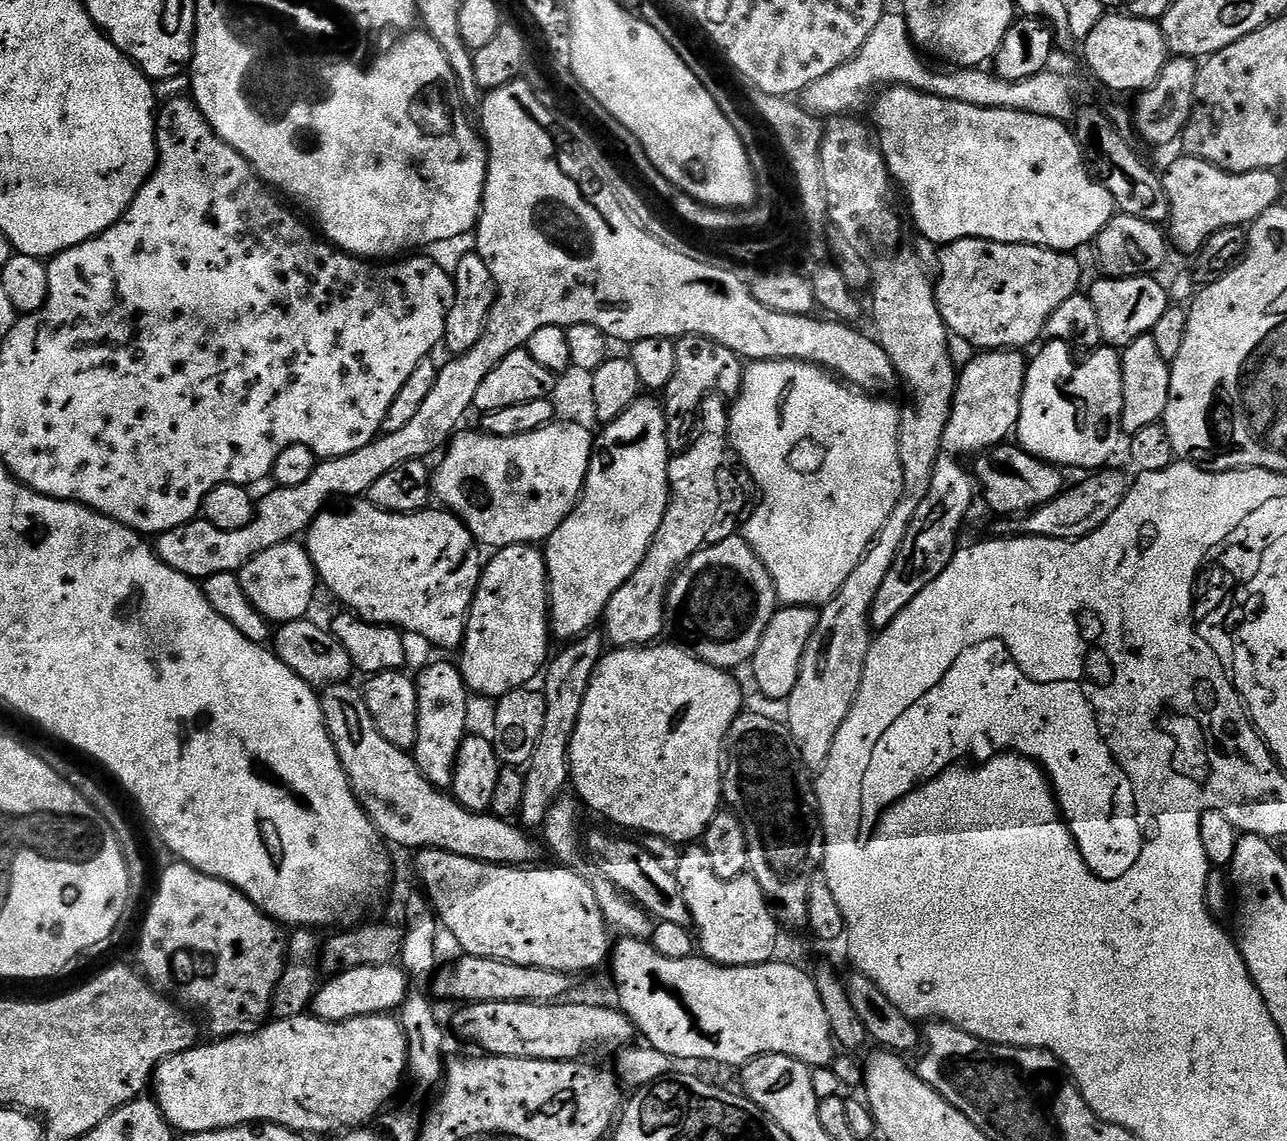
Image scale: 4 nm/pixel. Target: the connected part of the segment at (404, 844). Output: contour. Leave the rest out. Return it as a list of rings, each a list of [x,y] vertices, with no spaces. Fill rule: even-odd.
[[[348,682],[331,684],[323,689],[320,705],[324,711],[328,733],[334,742],[334,750],[348,775],[352,793],[363,806],[364,813],[372,819],[372,825],[380,831],[381,837],[389,845],[397,844],[400,848],[412,848],[411,850],[437,848],[450,854],[484,860],[488,864],[532,866],[537,863],[536,855],[539,854],[541,845],[536,845],[523,827],[515,828],[515,823],[501,820],[498,816],[466,810],[447,791],[435,788],[424,777],[422,770],[418,770],[415,759],[405,749],[390,746],[390,742],[386,742],[386,738],[378,734],[378,726],[374,726],[374,718],[370,718],[370,710],[366,710],[363,691],[359,687],[351,688],[350,685]]]

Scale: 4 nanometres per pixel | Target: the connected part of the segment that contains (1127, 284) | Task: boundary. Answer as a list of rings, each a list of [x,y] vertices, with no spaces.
[[[1155,275],[1127,276],[1121,280],[1099,278],[1087,289],[1087,296],[1094,302],[1094,310],[1098,313],[1098,330],[1102,330],[1102,341],[1105,345],[1117,350],[1130,346],[1138,338],[1147,336],[1154,330],[1162,314],[1170,306],[1170,292],[1156,281]]]

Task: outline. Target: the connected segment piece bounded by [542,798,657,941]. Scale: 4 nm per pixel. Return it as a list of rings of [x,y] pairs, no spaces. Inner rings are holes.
[[[559,798],[553,802],[547,819],[542,825],[545,840],[543,840],[543,843],[546,845],[546,848],[546,843],[548,843],[549,850],[560,859],[557,861],[561,865],[575,868],[587,880],[588,885],[594,890],[594,898],[598,898],[598,906],[602,910],[604,920],[608,924],[609,929],[617,937],[627,938],[629,940],[651,941],[657,921],[653,919],[645,908],[640,907],[632,897],[625,896],[623,892],[619,892],[614,886],[614,882],[610,882],[601,872],[597,872],[595,867],[586,859],[585,853],[582,851],[581,833],[576,833],[580,828],[581,809],[578,807],[577,801],[575,799],[572,800]],[[575,803],[578,809],[576,809]]]

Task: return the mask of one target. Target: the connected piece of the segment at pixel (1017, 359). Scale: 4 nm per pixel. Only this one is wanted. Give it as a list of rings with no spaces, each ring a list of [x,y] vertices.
[[[984,350],[976,354],[965,368],[959,369],[956,392],[952,396],[950,422],[946,422],[946,430],[942,434],[942,452],[945,457],[975,457],[990,448],[997,448],[1015,433],[1024,401],[1024,383],[1030,367],[1029,361],[1024,361],[1024,355],[1020,350]]]

